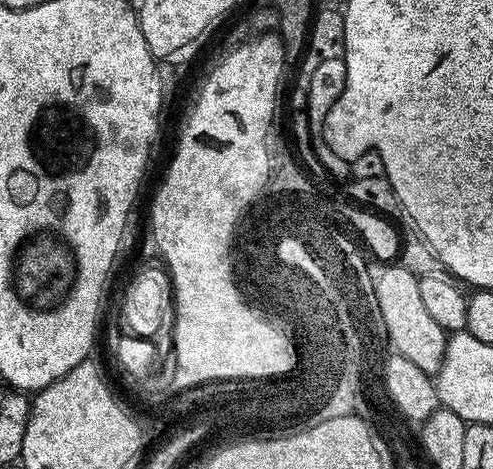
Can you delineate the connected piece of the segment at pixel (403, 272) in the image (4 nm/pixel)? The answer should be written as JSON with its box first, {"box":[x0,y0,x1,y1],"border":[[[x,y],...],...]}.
{"box":[369,262,447,373],"border":[[[370,262],[369,271],[380,312],[383,313],[386,331],[389,334],[388,346],[396,354],[402,355],[428,373],[436,373],[445,360],[447,333],[427,314],[419,294],[419,279],[411,274],[400,262]]]}

